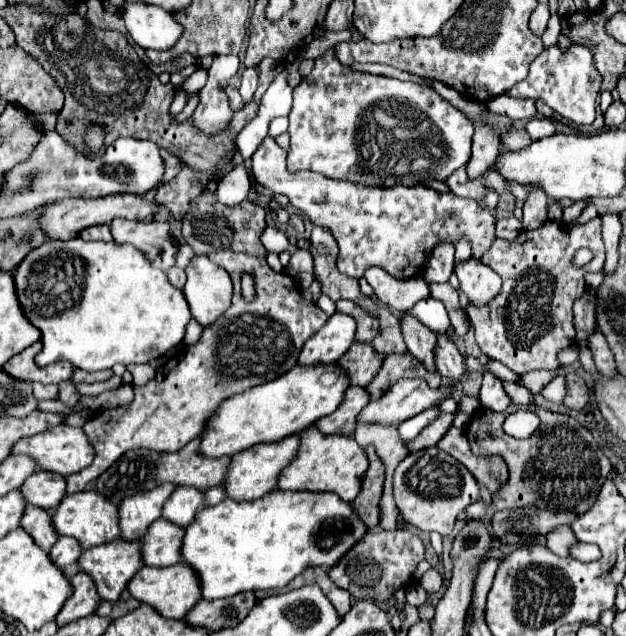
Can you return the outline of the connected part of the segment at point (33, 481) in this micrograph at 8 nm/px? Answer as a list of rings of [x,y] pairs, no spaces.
[[[34,471],[20,487],[28,505],[52,511],[66,495],[64,477],[48,471]]]

